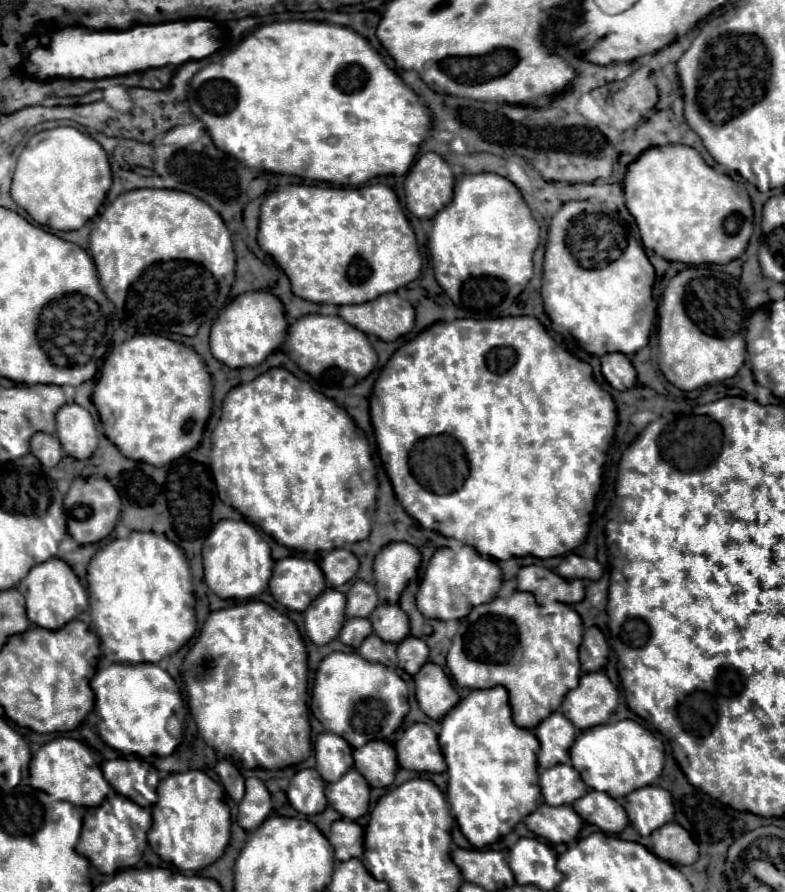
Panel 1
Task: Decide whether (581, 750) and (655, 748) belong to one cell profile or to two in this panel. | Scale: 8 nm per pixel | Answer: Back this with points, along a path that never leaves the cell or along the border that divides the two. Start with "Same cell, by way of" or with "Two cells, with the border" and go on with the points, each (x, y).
Same cell, by way of (622, 728), (646, 744)

